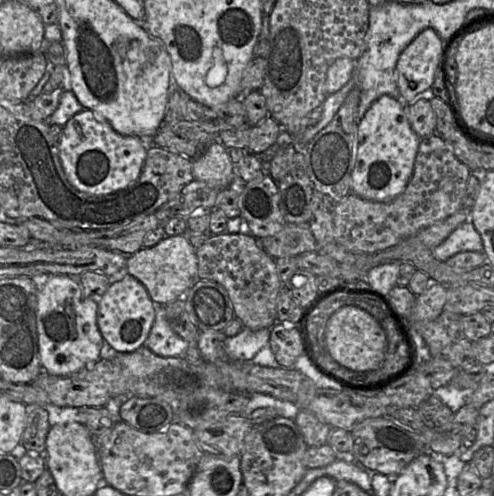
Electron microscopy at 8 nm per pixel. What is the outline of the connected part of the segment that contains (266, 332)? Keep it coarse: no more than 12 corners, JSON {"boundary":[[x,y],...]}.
{"boundary":[[244,327],[226,337],[231,361],[251,361],[269,342],[270,328]]}

